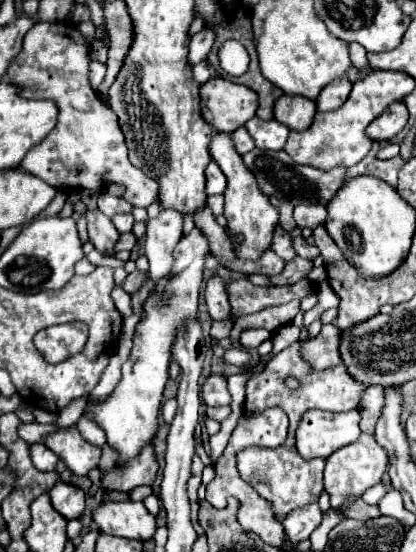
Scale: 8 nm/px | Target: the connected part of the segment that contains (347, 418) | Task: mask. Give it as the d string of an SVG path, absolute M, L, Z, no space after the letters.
M308 410L296 430L296 450L304 460L328 458L334 450L348 446L360 436L360 412Z

